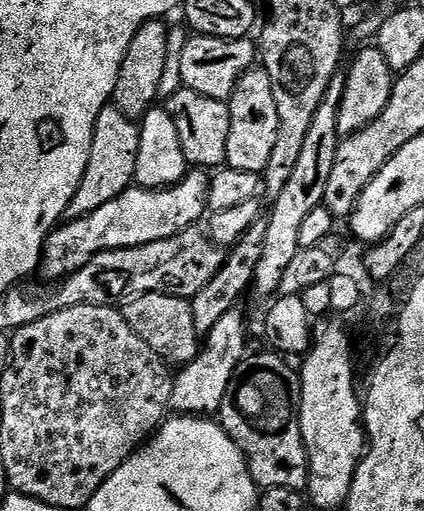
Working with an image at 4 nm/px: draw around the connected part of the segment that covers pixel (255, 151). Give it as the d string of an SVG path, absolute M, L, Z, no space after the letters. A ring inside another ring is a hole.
M262 69L247 71L226 102L230 109L230 138L226 140L226 166L230 169L242 169L242 173L260 175L270 162L270 152L274 150L278 138L278 108L274 102L270 77Z

